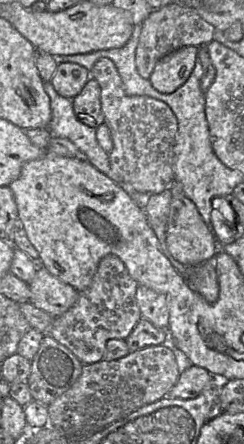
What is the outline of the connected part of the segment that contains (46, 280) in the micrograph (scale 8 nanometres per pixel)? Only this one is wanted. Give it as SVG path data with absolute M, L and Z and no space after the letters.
M44 267L38 268L28 286L31 292L30 303L53 317L63 315L79 298L75 288L53 276Z

